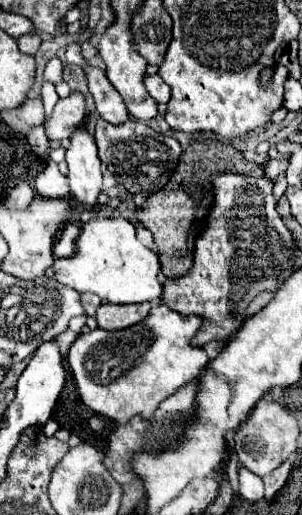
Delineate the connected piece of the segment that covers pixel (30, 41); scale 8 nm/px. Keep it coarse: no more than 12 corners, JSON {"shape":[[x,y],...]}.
{"shape":[[38,33],[18,39],[20,51],[34,55],[42,39]]}

